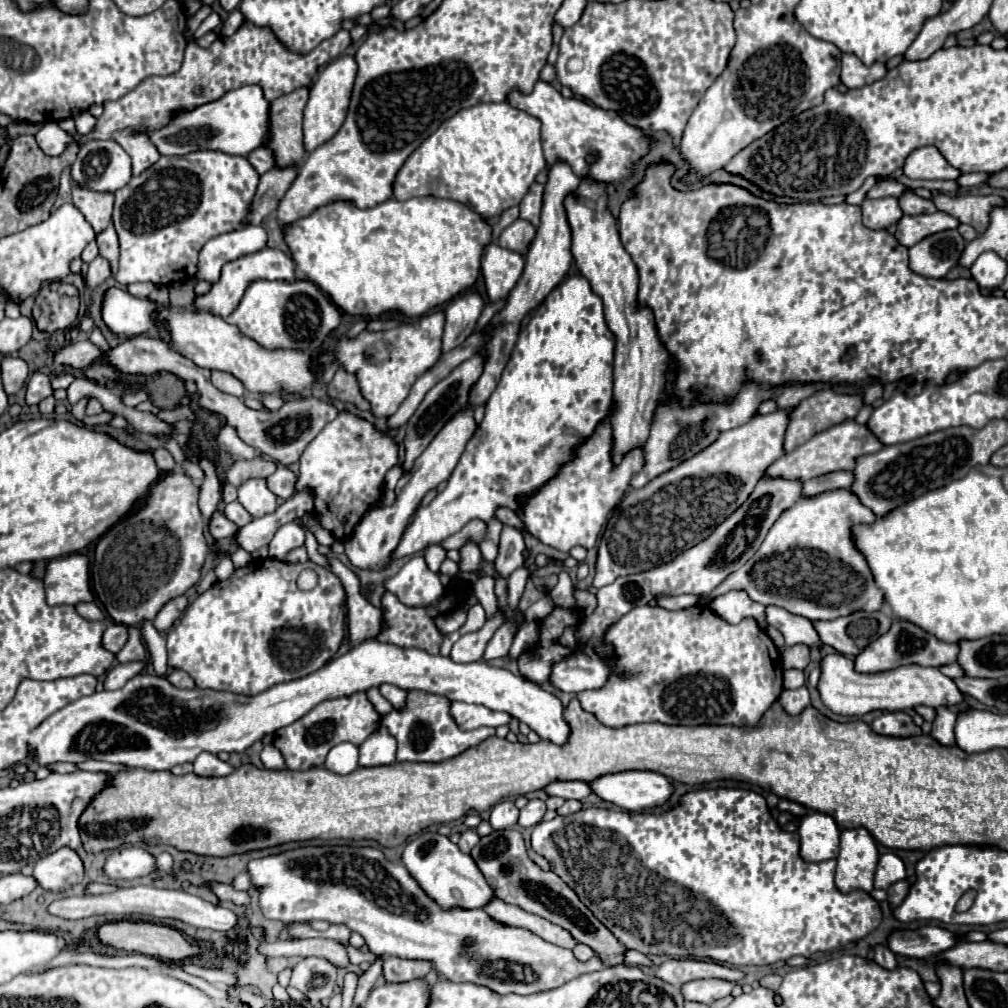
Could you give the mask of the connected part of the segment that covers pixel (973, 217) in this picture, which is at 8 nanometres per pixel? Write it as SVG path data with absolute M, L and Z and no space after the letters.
M937 194L931 198L937 210L957 218L961 224L973 226L977 232L985 230L989 224L989 210L1001 202L1001 196L987 194L987 196L947 196Z

